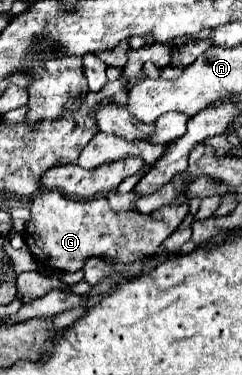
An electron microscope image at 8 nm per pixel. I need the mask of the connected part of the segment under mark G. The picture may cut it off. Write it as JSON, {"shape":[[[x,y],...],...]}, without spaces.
{"shape":[[[41,192],[31,206],[31,222],[25,230],[25,240],[31,254],[53,270],[77,272],[85,260],[95,256],[105,262],[137,262],[157,254],[161,244],[187,216],[189,204],[167,204],[151,214],[139,212],[113,212],[105,196],[95,200],[77,202],[61,196],[59,192]]]}

